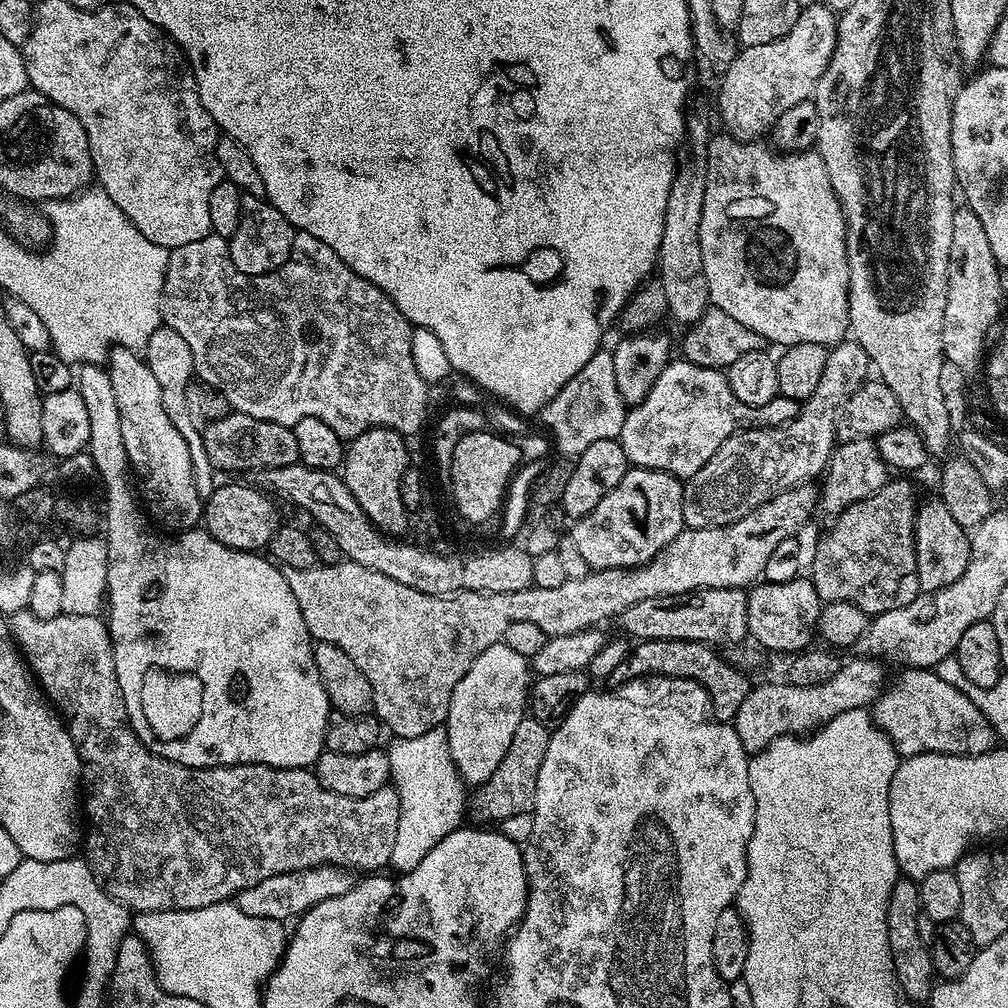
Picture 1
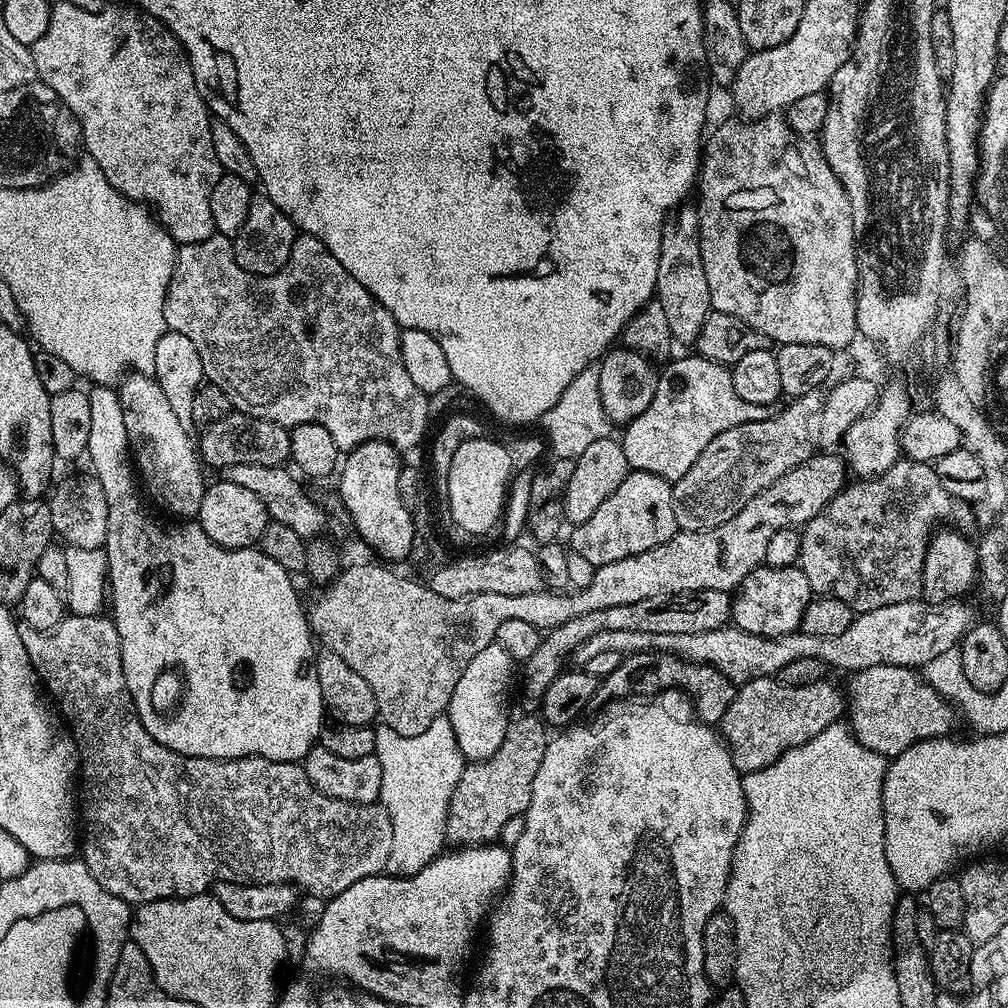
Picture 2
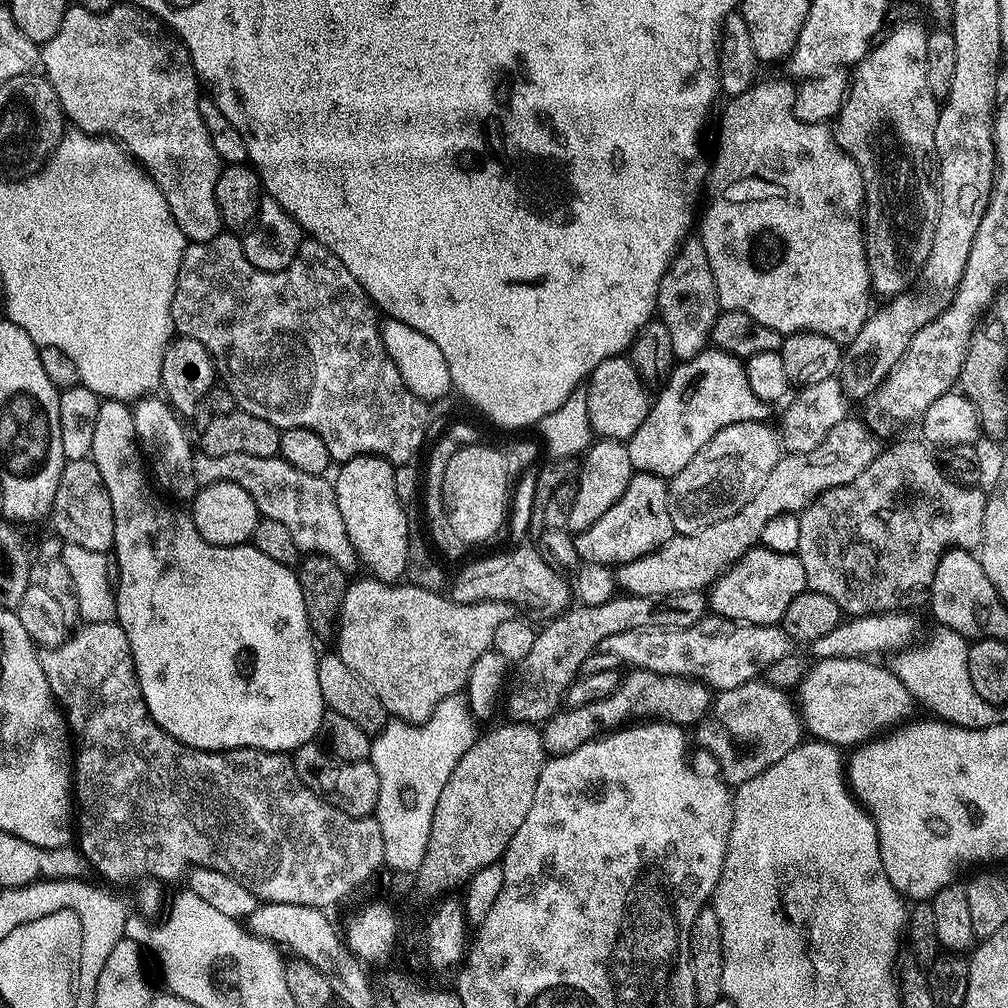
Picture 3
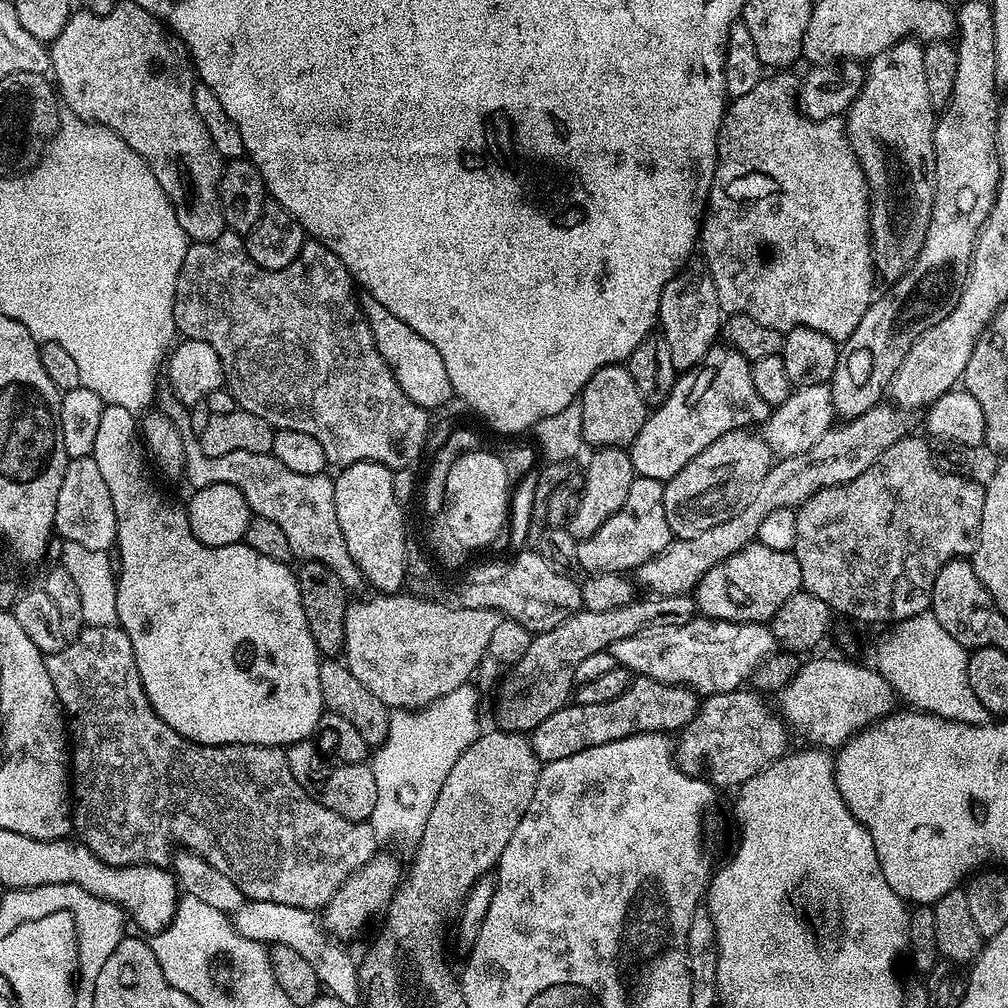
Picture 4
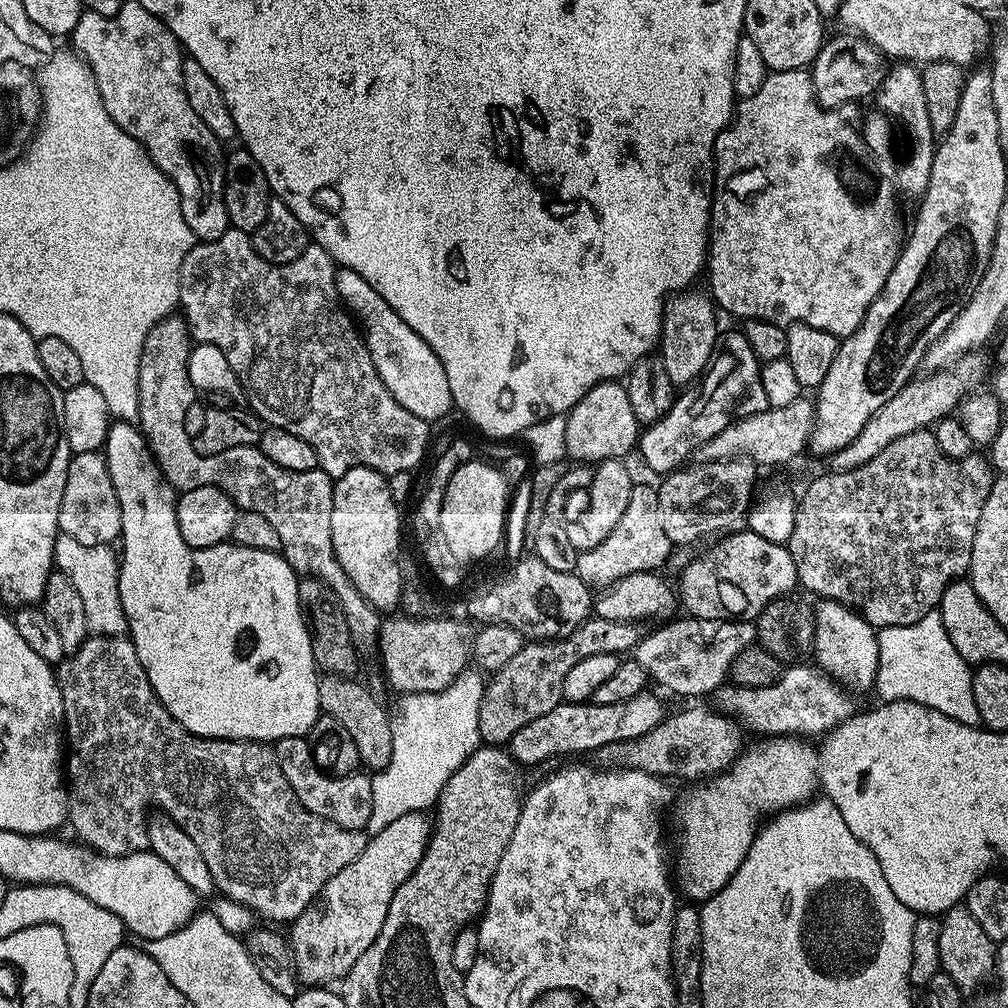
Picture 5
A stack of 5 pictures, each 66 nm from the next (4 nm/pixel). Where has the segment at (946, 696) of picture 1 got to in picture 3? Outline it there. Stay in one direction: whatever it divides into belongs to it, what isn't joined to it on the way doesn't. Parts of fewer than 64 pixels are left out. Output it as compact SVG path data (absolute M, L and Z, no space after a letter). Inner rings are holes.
M819 659L804 675L798 687L798 704L802 711L803 725L813 739L823 740L825 743L835 744L848 750L855 749L861 744L875 741L885 734L891 733L897 726L911 721L913 696L900 681L899 675L871 659Z

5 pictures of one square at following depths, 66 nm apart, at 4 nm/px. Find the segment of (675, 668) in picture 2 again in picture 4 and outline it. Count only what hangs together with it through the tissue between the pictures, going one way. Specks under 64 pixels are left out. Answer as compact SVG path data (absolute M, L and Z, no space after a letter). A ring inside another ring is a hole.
M640 676L633 679L628 688L618 694L612 701L596 705L569 702L563 708L554 710L554 714L550 714L550 718L538 722L538 726L532 729L530 733L532 749L541 762L547 762L570 758L570 754L578 754L590 746L602 746L606 742L621 740L627 736L632 736L635 732L672 734L686 727L695 718L696 710L700 707L701 701L701 697L696 692L682 684L667 684L662 681L652 680L650 677Z

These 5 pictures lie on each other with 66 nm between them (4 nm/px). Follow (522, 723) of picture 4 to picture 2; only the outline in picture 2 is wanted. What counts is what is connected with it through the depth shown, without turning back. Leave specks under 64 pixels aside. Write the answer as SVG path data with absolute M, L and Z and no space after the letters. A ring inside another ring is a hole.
M698 590L687 592L685 596L663 596L662 598L646 598L642 602L630 602L626 606L610 606L606 610L598 610L590 614L582 614L570 622L562 622L562 626L551 629L541 639L538 650L523 661L524 692L538 702L546 694L546 686L554 682L560 673L565 671L564 655L571 653L586 638L602 630L636 630L649 634L674 634L676 637L698 634L702 631L718 630L729 623L732 615L732 596L722 590Z

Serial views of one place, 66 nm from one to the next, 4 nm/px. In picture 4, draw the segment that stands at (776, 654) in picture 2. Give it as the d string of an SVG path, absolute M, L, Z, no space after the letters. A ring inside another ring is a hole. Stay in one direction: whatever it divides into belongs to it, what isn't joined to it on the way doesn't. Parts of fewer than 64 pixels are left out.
M697 616L682 626L653 629L619 639L611 644L608 651L615 658L617 665L625 666L635 675L650 677L667 684L682 684L698 694L707 696L739 689L758 665L775 653L777 648L776 639L767 623L734 623L731 620L711 620L708 617Z

